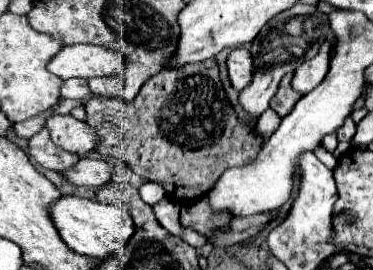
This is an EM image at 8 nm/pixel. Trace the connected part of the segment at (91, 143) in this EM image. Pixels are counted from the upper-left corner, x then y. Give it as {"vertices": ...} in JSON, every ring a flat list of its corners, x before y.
{"vertices":[[54,115,46,121,46,127,50,129,52,141,60,149,74,153,78,157,96,151,100,141,96,131,86,121,78,121,72,115]]}

